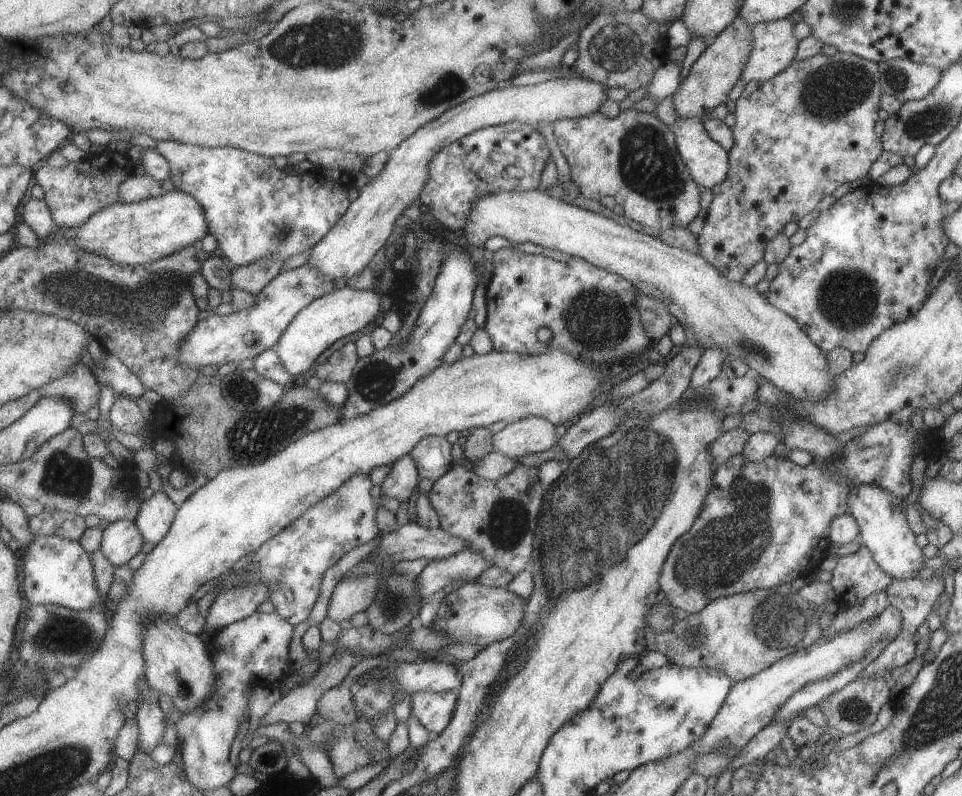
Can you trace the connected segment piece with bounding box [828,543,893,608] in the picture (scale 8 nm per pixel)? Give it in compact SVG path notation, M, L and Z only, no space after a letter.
M863 543L856 552L836 559L828 583L834 590L834 601L846 608L891 584L893 578L879 568Z

